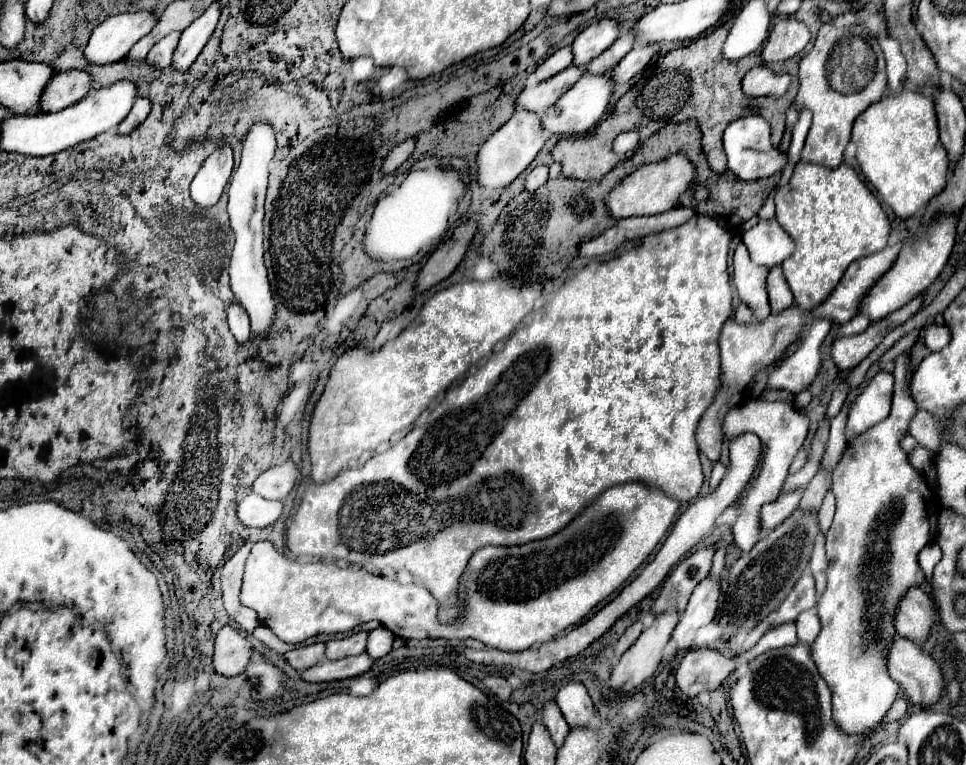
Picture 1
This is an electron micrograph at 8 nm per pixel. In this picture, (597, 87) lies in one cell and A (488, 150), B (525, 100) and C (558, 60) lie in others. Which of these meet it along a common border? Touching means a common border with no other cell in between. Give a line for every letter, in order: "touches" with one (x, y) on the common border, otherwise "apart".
A: touches (541, 126)
B: touches (561, 95)
C: apart

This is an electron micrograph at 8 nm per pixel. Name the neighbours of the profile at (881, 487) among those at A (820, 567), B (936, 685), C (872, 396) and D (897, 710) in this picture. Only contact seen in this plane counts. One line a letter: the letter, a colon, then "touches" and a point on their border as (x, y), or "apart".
A: touches (828, 565)
B: touches (888, 668)
C: touches (882, 419)
D: touches (888, 709)

